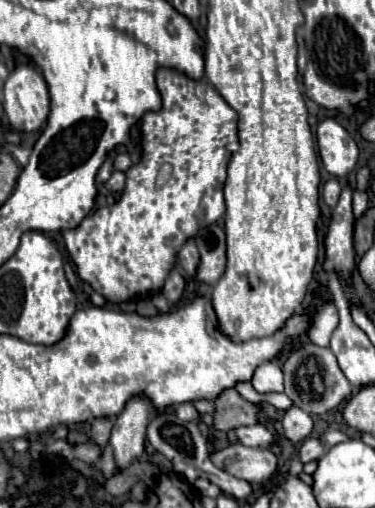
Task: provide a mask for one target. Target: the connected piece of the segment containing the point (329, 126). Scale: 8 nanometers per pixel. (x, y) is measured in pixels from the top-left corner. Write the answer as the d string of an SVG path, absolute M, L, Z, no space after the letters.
M325 119L317 127L317 147L323 167L329 175L343 177L357 163L357 143L353 137L333 119Z

